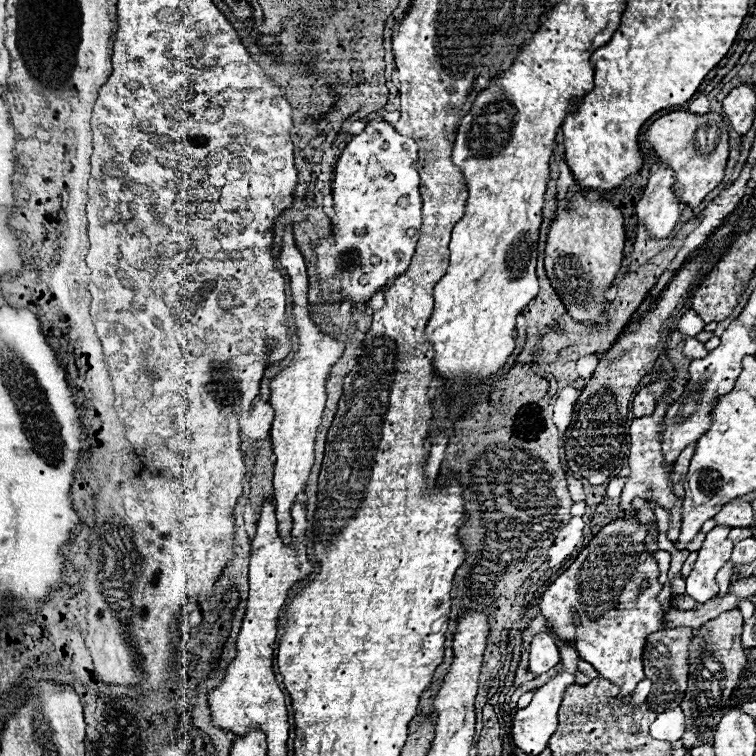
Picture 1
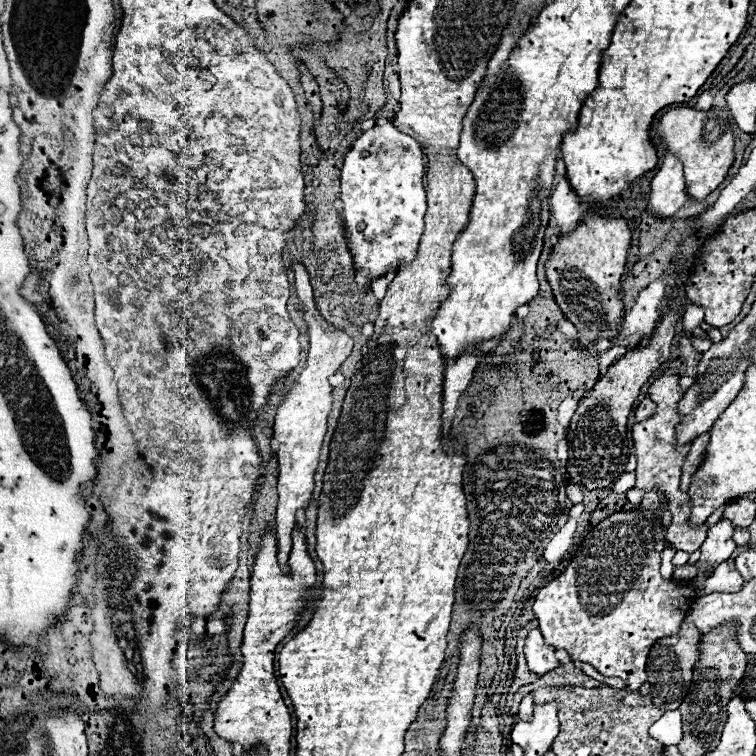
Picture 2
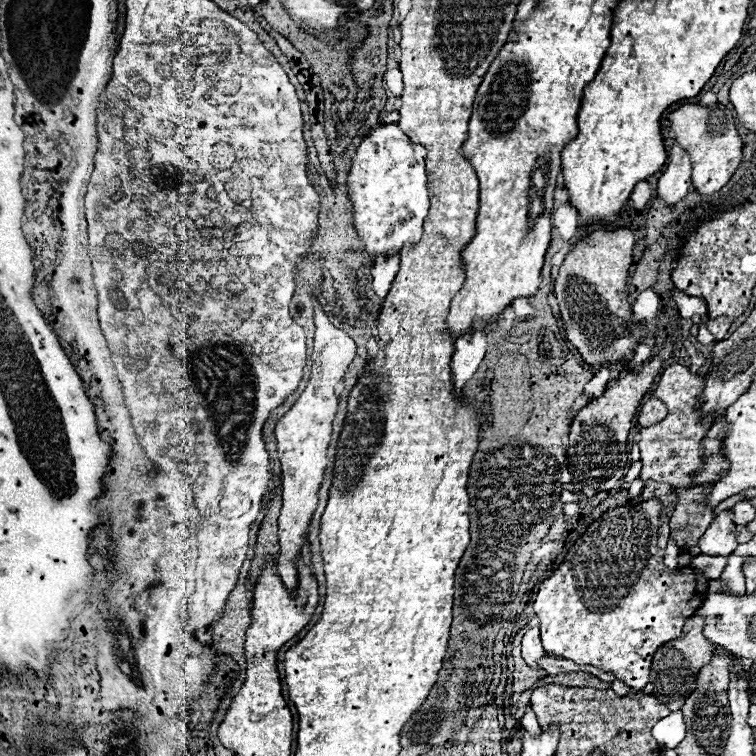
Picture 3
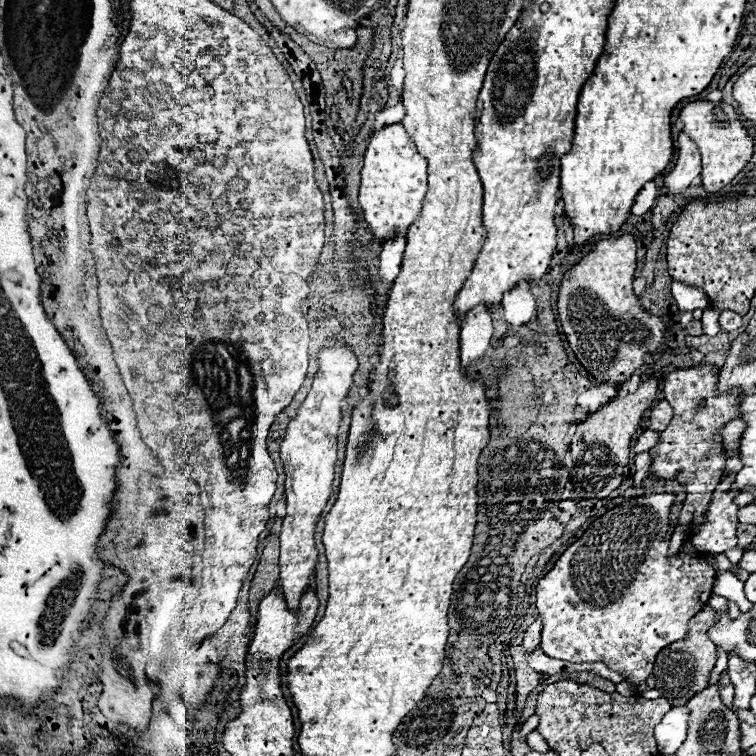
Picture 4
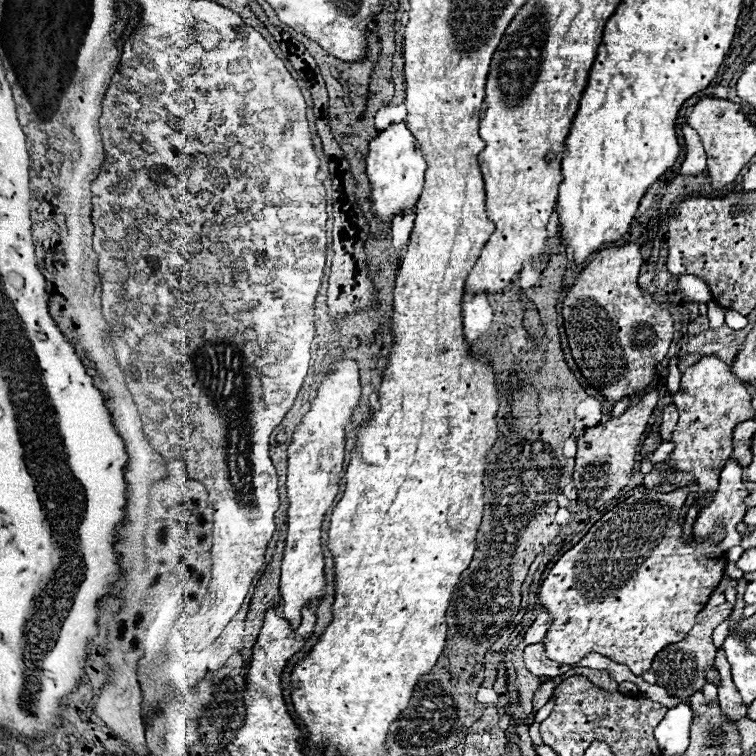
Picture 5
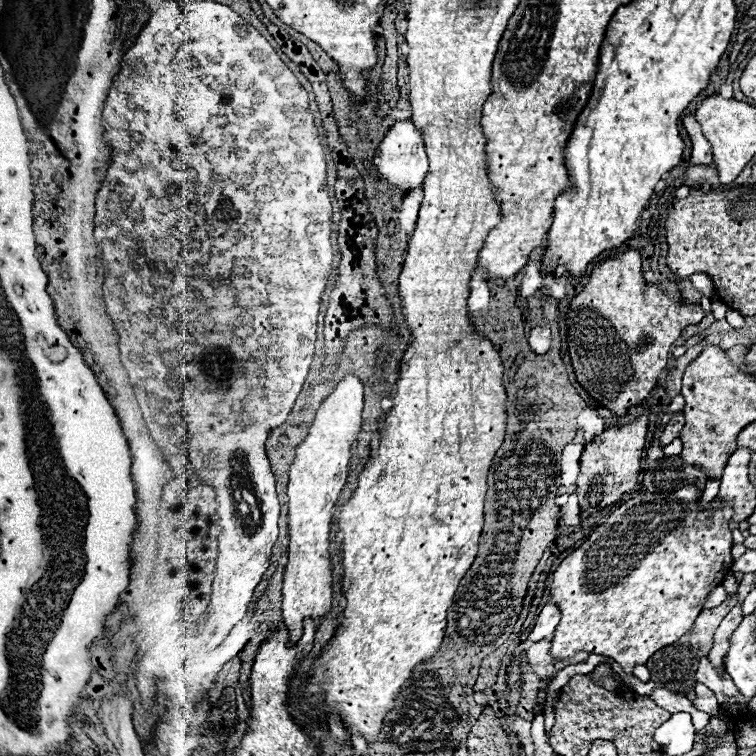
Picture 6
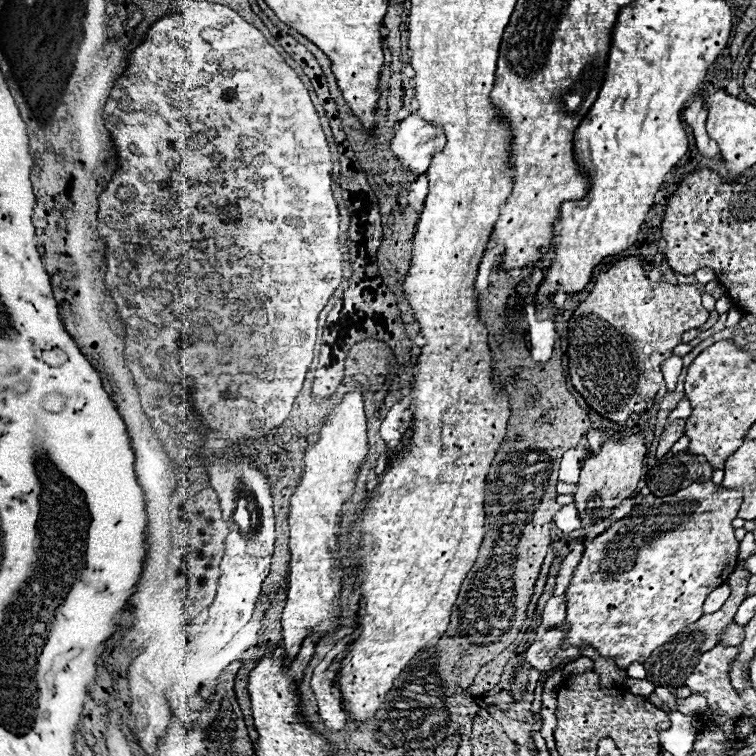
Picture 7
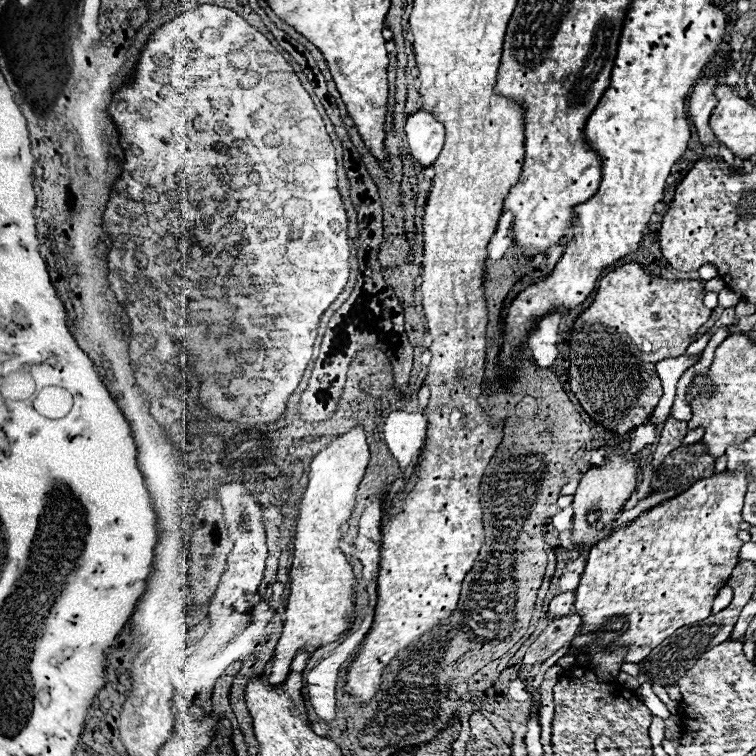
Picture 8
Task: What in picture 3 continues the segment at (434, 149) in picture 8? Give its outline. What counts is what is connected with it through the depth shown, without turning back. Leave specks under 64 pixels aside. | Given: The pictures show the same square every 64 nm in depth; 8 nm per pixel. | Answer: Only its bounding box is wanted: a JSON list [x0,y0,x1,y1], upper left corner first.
[346,124,428,262]

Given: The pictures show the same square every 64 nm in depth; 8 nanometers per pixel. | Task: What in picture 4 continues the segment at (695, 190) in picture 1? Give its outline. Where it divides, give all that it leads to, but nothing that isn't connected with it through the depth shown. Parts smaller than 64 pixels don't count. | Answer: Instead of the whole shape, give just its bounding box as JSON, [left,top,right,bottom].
[678,100,752,192]

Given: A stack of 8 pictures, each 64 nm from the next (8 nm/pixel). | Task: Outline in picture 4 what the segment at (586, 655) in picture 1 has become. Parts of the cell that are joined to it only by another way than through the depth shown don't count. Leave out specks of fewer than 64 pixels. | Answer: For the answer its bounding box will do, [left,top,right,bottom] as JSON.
[536,494,716,686]

